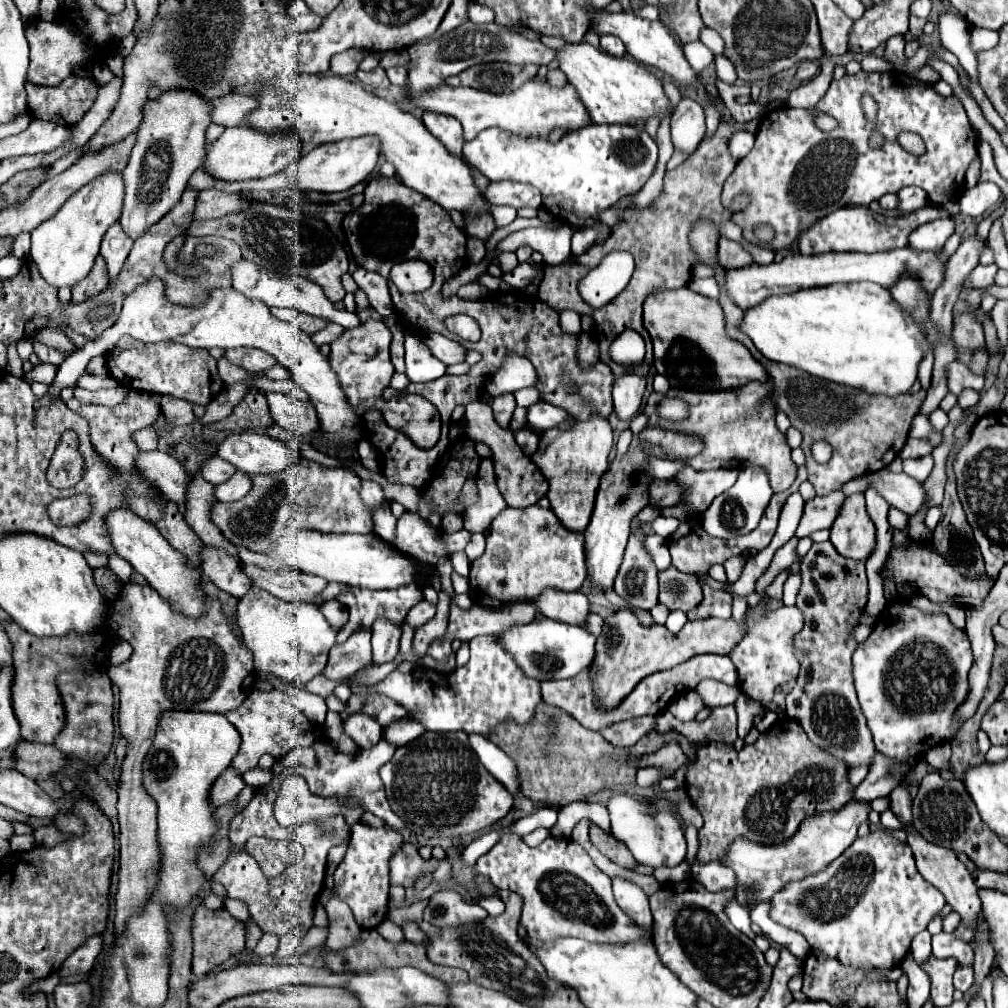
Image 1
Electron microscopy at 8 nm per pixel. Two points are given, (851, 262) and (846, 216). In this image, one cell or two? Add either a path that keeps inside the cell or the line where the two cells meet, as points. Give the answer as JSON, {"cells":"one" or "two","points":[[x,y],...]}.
{"cells":"two","points":[[799,253],[801,255],[818,255],[821,253],[830,252],[859,252],[871,254],[883,251],[897,250],[907,246]]}

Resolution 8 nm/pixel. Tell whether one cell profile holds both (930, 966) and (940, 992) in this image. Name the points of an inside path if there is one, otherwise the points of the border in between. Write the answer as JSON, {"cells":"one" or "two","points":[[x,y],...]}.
{"cells":"one","points":[[941,979]]}

